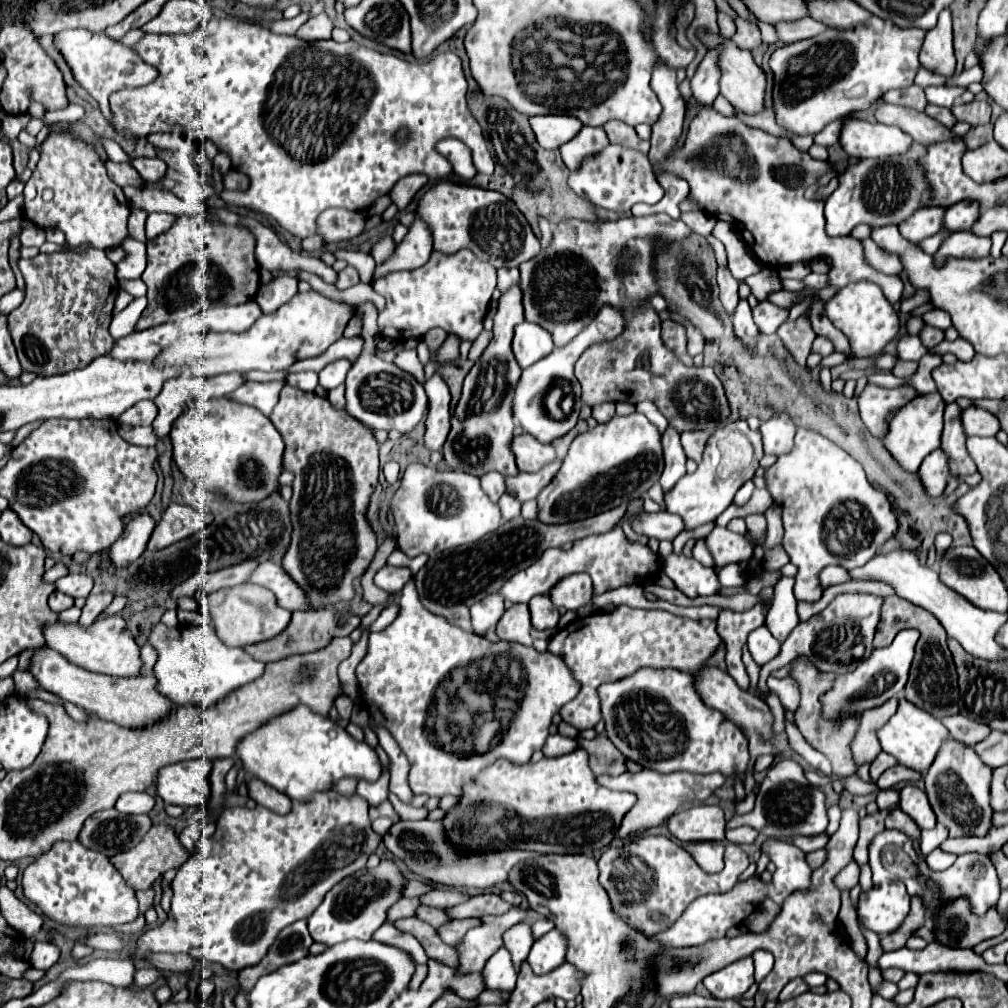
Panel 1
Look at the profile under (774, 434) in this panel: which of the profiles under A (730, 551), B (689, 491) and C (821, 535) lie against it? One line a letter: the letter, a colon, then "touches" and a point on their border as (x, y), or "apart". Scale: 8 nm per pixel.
A: apart
B: touches (762, 441)
C: touches (793, 444)

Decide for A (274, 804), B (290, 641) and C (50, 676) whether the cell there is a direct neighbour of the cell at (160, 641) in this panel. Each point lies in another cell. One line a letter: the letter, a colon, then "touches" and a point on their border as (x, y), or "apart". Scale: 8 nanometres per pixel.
A: apart
B: touches (253, 657)
C: touches (159, 691)

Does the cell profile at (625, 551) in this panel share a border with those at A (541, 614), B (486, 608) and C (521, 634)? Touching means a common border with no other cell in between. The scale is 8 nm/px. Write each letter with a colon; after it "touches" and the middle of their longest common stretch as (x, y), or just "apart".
A: touches (536, 595)
B: touches (503, 597)
C: touches (517, 602)

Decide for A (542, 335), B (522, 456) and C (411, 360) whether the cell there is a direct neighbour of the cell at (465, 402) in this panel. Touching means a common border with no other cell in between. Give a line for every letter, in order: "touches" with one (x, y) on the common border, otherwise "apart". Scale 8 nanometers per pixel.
A: touches (512, 347)
B: touches (513, 454)
C: apart

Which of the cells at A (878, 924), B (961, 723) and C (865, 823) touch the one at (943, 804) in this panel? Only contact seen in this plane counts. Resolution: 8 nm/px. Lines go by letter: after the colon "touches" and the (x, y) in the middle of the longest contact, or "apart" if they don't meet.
A: apart
B: touches (961, 742)
C: apart

